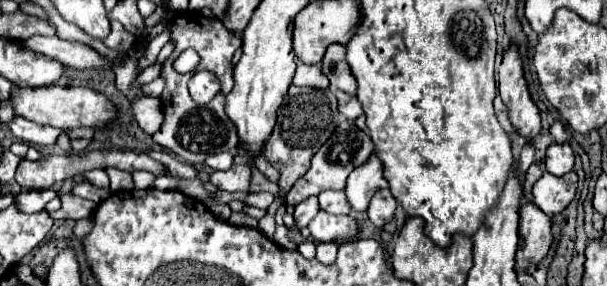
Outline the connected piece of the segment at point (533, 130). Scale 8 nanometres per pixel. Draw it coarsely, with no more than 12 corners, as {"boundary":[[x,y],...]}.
{"boundary":[[517,45],[497,75],[511,125],[525,141],[541,133],[539,109],[529,97]]}

